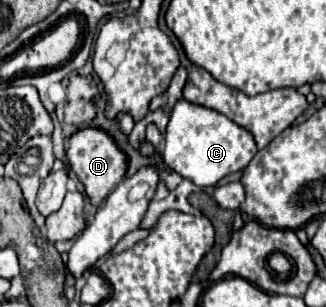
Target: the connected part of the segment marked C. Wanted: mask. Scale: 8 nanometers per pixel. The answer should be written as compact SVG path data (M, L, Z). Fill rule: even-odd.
M186 100L176 102L166 126L162 158L166 166L182 178L192 180L196 186L214 186L224 176L244 170L256 152L258 146L254 136L246 128L232 122L228 116Z

